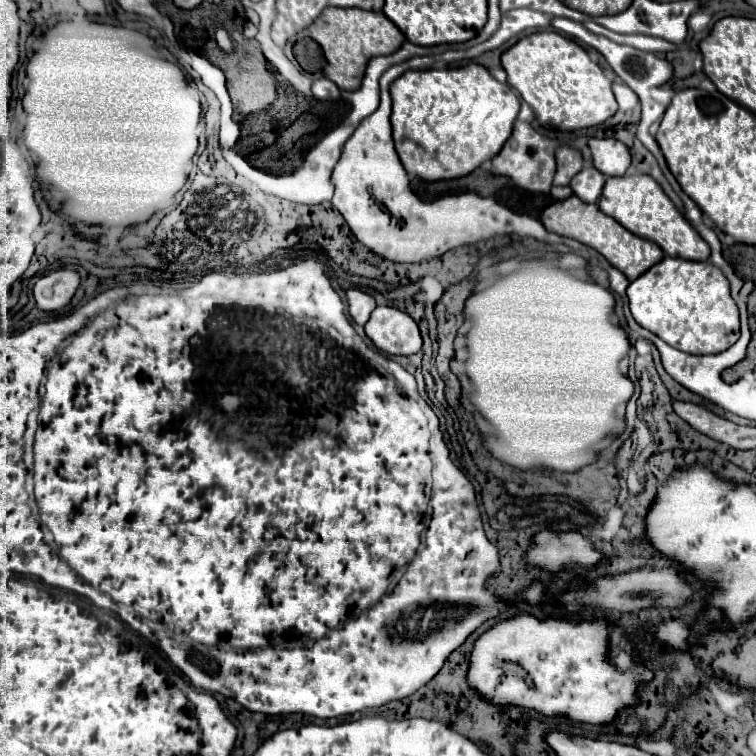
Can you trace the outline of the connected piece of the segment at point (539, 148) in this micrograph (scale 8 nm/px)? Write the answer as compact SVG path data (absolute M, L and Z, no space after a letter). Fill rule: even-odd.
M516 122L514 132L504 144L504 148L492 158L492 172L500 176L510 176L516 186L528 190L528 192L542 192L548 194L552 188L554 178L554 152L562 146L560 140L548 138L532 128L528 122Z

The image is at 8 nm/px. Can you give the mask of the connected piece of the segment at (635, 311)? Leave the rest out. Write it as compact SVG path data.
M664 256L660 264L638 276L626 294L634 320L682 352L718 354L730 348L740 336L738 306L730 296L730 284L708 260L692 262Z

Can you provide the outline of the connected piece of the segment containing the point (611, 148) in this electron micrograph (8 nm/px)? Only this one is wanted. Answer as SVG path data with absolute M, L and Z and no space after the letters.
M590 138L588 146L594 168L598 168L604 176L624 176L632 164L630 150L620 140Z

